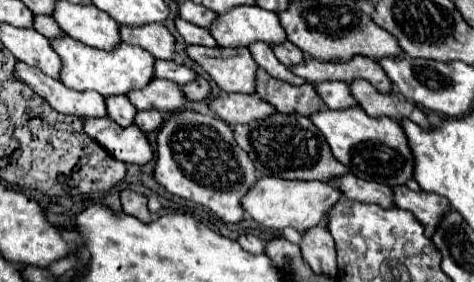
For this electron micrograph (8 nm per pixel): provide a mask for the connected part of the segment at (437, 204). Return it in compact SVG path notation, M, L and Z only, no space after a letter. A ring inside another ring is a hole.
M405 185L393 187L393 197L395 197L395 207L407 209L415 215L415 219L423 225L427 237L433 235L439 217L443 217L443 213L449 209L447 199L435 193L425 193L425 191L415 193Z

